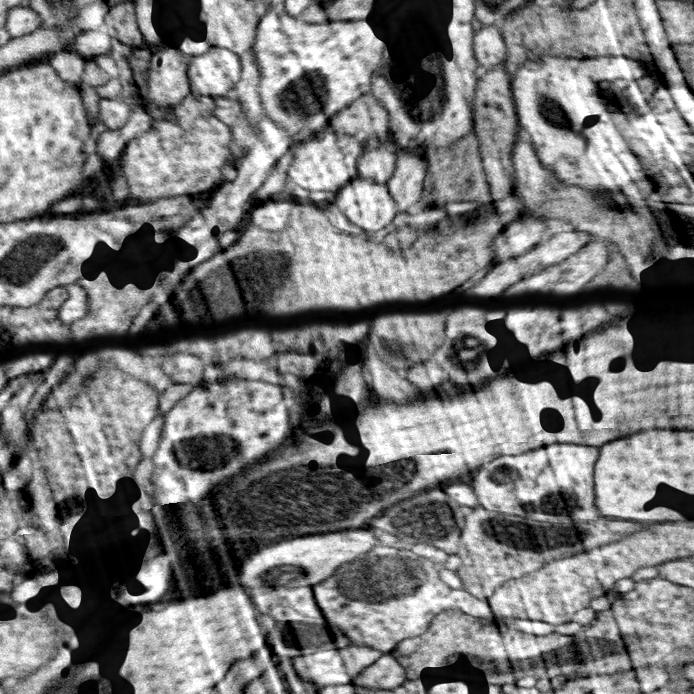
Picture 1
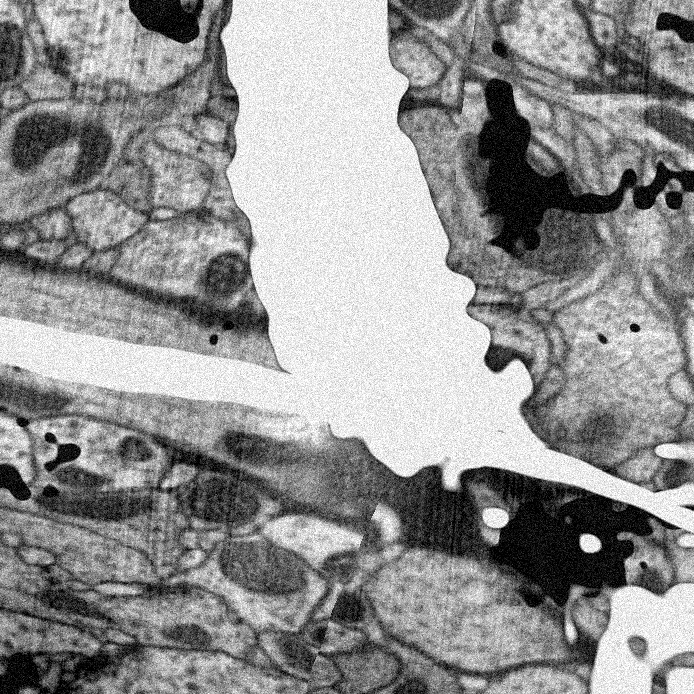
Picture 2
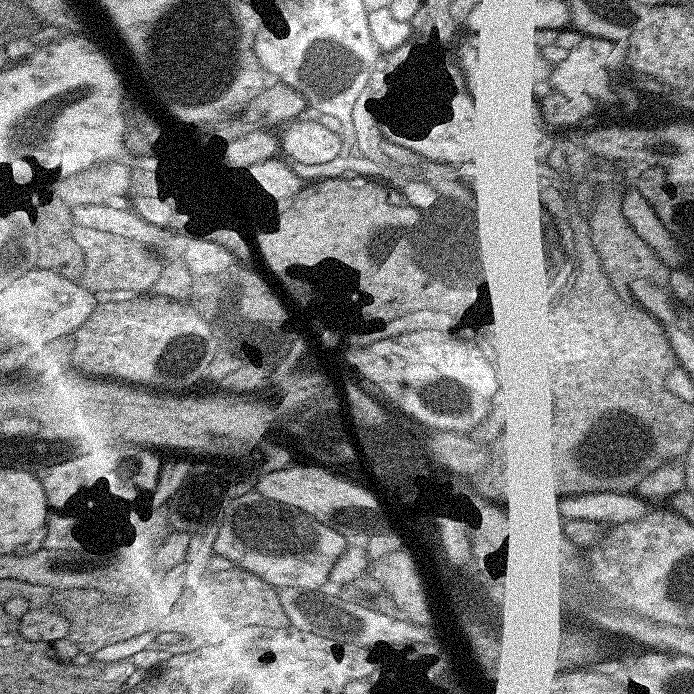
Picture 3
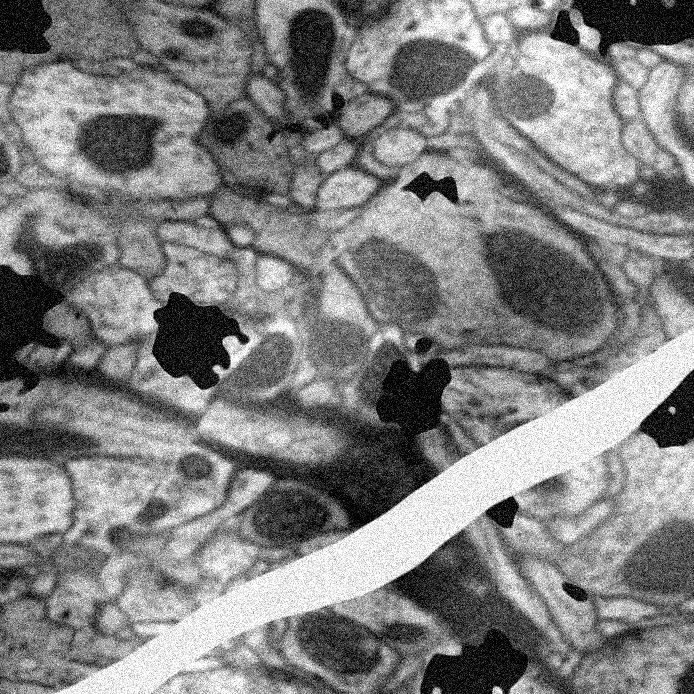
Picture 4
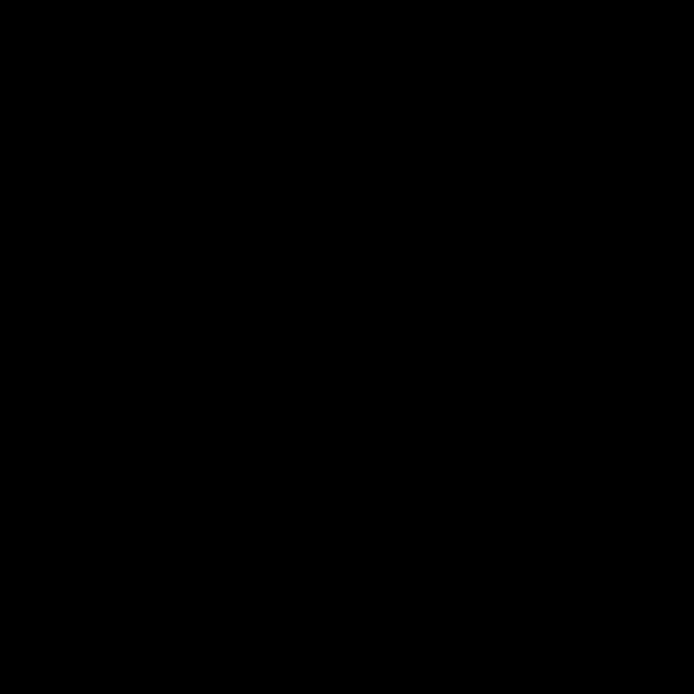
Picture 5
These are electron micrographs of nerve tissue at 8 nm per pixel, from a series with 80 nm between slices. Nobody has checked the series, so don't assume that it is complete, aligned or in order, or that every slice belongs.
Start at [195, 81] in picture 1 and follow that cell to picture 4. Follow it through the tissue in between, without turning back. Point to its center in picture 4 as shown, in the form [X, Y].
[524, 17]

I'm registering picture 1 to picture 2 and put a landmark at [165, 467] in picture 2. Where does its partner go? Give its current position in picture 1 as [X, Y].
[476, 489]

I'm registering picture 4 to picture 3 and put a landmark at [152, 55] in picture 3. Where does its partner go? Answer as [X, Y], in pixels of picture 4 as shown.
[292, 67]

